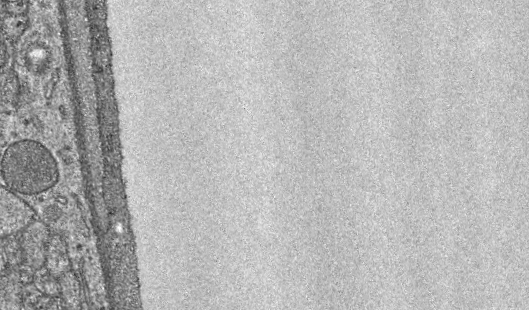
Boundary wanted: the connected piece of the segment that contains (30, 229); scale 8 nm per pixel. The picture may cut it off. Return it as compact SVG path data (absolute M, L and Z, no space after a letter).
M34 219L18 235L23 252L23 269L26 272L42 271L51 231L39 219Z

